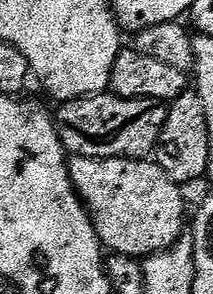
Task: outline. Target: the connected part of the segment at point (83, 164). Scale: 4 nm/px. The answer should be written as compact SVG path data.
M73 156L68 161L68 173L72 177L72 185L76 189L76 195L80 202L84 205L84 210L92 219L92 225L96 228L96 238L100 240L101 246L108 253L117 253L118 255L130 255L137 259L153 257L155 253L161 253L163 249L170 249L181 237L186 233L186 221L184 225L184 197L181 186L170 179L170 175L166 175L166 171L162 171L162 167L156 165L152 159L137 159L134 157L78 157Z

